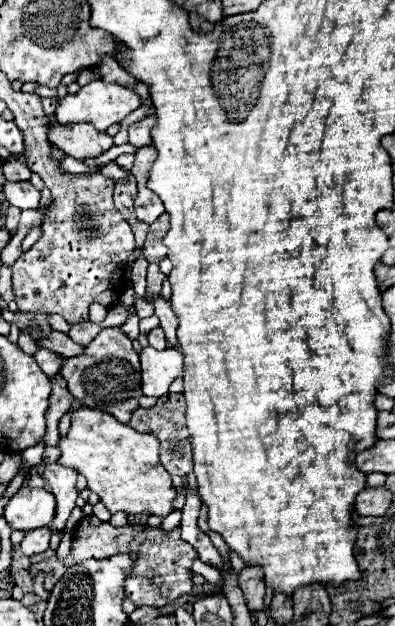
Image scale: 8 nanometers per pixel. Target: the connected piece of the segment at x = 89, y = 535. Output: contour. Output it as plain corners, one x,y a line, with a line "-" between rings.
84,516
74,530
72,552
70,552
68,558
108,558
108,556
116,556
116,554
136,554
138,556
138,560
134,562
128,578
124,580
126,598
132,600
136,606
158,608
158,606
166,606
166,604
174,602
176,598
180,598
184,594
192,594
192,576
190,576
192,570
190,568
192,568
192,560
198,558
198,554
194,552
194,546
180,540
178,532
162,532
162,528
132,526
132,524
126,524
122,528
114,528
108,522
98,520
96,516

